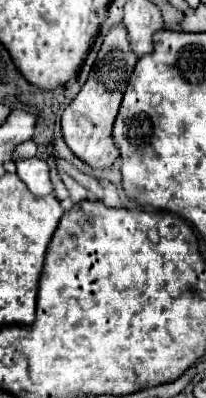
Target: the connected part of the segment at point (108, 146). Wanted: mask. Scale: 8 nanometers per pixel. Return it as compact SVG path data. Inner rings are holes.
M123 25L113 27L101 45L97 61L93 63L93 69L89 73L89 79L85 81L77 97L65 107L61 115L61 131L67 147L93 169L111 167L119 159L119 151L111 141L111 129L113 129L113 121L117 117L125 87L135 69L135 63L137 63L137 57L129 49L125 27Z

